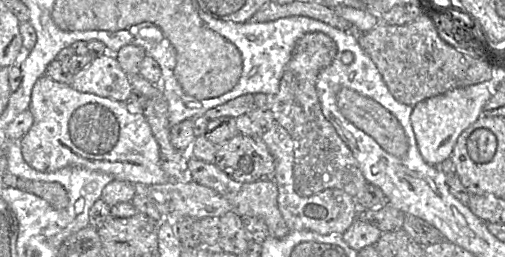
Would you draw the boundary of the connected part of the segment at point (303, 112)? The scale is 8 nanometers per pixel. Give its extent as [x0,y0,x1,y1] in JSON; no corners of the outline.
[269,32,368,198]

